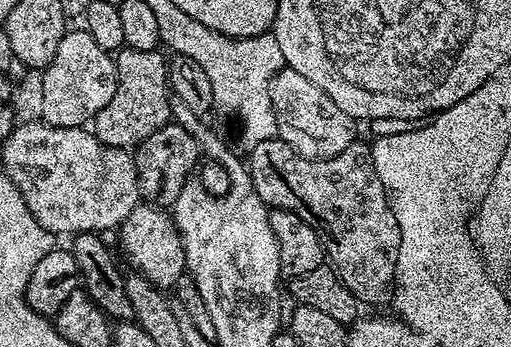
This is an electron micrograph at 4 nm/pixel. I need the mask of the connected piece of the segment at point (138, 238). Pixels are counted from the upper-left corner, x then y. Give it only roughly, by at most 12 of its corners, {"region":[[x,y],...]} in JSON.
{"region":[[138,206],[120,247],[155,287],[185,278],[182,237],[167,210]]}

